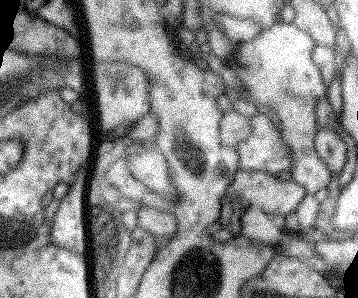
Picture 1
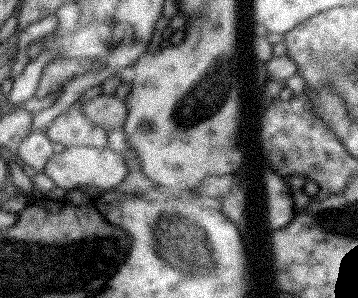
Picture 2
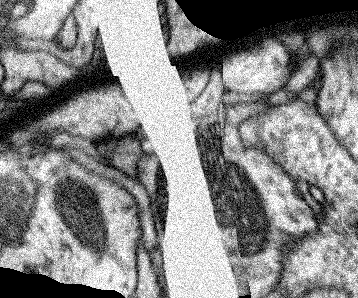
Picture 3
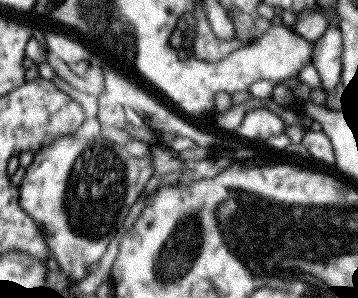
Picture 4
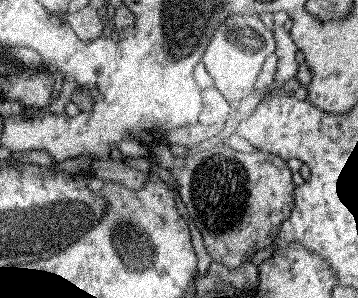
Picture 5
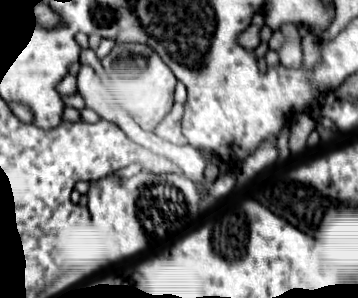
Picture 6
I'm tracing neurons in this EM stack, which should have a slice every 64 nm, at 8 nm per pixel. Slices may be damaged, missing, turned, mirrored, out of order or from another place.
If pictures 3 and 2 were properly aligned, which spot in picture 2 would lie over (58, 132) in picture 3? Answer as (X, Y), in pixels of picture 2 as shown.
(134, 182)

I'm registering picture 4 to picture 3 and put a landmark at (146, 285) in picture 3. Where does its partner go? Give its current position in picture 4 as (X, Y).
(106, 291)

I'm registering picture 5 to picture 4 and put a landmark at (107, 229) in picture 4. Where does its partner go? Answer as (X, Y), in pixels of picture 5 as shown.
(204, 225)

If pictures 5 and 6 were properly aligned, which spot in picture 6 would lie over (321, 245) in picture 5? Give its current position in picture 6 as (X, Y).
(61, 269)

